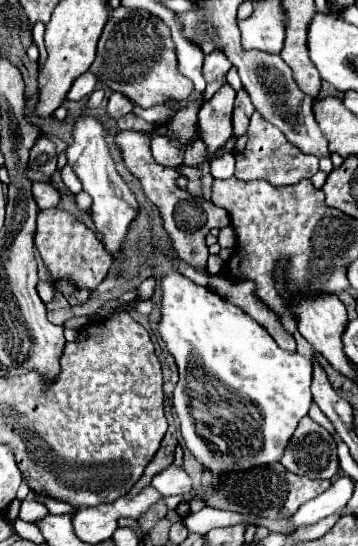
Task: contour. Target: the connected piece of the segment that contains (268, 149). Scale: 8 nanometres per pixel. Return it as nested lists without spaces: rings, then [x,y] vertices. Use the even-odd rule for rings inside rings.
[[[258,111],[250,117],[248,131],[236,141],[234,147],[236,157],[236,179],[252,181],[252,179],[264,179],[272,185],[292,185],[300,179],[310,179],[318,171],[318,157],[314,155],[302,155],[298,147],[288,143],[288,139],[272,125],[258,115]]]

